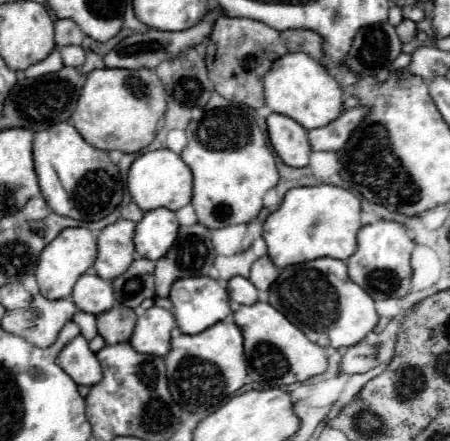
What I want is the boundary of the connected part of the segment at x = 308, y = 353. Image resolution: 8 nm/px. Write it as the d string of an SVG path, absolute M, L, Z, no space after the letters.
M255 302L253 306L241 306L235 312L235 324L241 328L245 338L249 378L253 378L253 382L261 384L263 388L285 388L289 384L303 382L311 376L325 372L325 348L309 342L305 334L299 328L295 328L271 304Z

